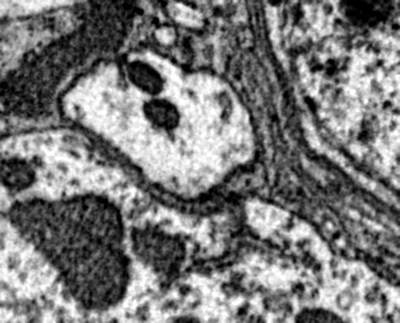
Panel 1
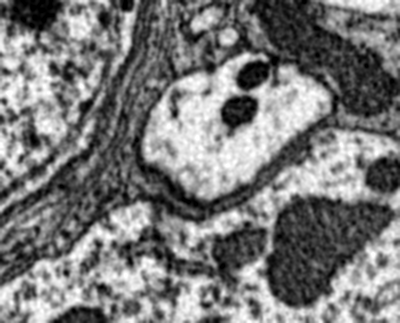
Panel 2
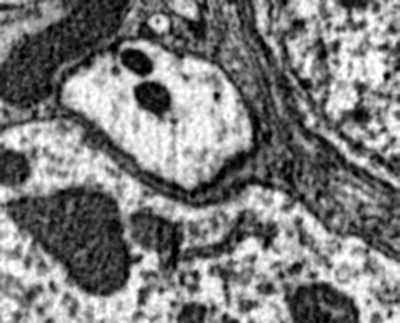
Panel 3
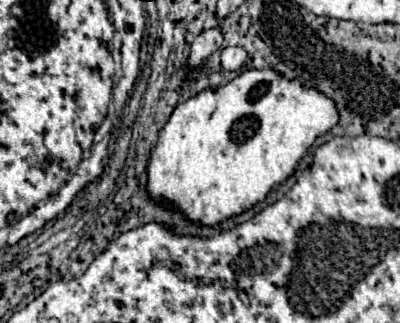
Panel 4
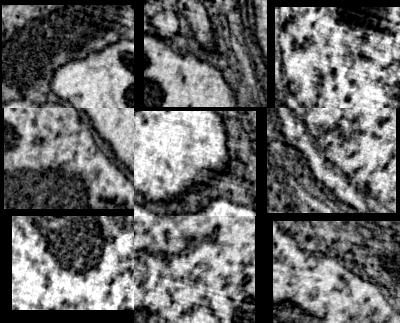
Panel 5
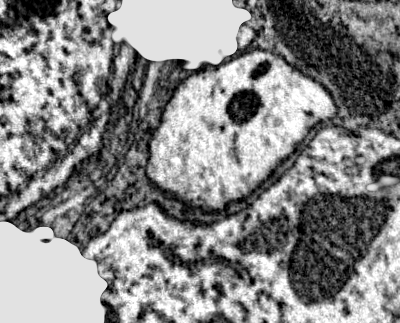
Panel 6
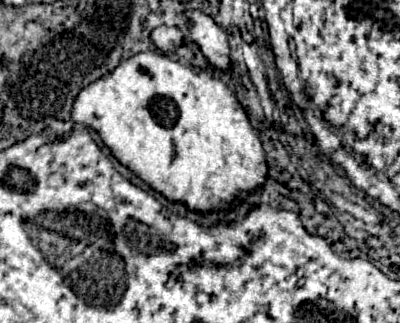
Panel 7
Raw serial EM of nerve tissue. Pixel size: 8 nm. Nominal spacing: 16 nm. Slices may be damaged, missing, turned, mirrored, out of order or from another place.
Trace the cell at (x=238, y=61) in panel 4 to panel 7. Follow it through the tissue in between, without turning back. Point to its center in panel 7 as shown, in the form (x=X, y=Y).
(x=166, y=39)

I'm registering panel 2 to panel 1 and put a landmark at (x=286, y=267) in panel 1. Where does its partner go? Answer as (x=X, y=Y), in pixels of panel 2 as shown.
(x=115, y=270)

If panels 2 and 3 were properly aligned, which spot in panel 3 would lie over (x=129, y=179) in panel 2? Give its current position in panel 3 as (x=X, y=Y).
(x=264, y=160)

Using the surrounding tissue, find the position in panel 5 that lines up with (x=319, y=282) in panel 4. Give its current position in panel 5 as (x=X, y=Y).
(x=75, y=233)

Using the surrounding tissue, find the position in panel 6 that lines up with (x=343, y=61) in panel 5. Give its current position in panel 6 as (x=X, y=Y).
(x=52, y=55)

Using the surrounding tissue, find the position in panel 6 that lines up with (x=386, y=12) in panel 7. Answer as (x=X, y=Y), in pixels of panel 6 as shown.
(x=14, y=8)

